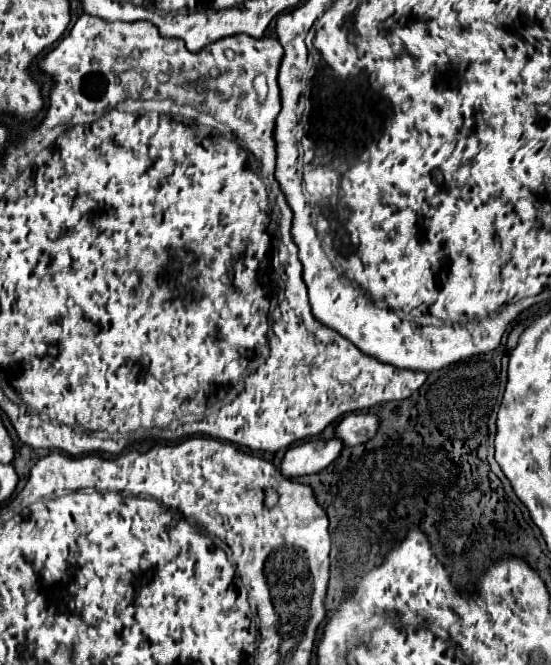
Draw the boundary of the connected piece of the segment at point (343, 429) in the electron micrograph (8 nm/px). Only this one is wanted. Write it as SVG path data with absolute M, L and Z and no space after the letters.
M349 414L337 424L337 438L345 442L345 446L355 446L371 440L379 430L381 420L375 414Z

